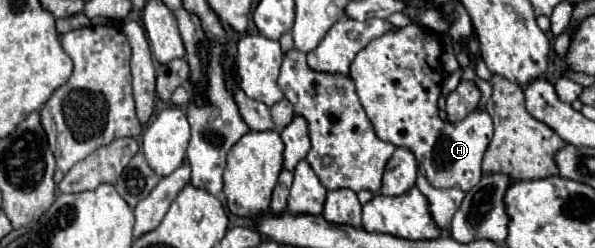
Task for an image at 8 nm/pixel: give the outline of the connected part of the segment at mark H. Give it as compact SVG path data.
M415 22L385 32L383 36L371 40L367 48L363 48L355 60L351 62L351 80L355 82L359 100L367 112L367 118L371 120L377 138L391 142L395 146L407 148L417 158L417 188L419 192L429 200L429 212L435 220L435 224L443 232L451 232L451 218L459 210L465 194L477 186L483 178L481 172L481 160L487 150L487 144L493 136L493 122L487 112L471 112L461 122L445 122L439 118L437 100L441 96L441 82L443 82L443 66L441 66L441 54L443 54L443 42L441 36L435 30L423 28Z

